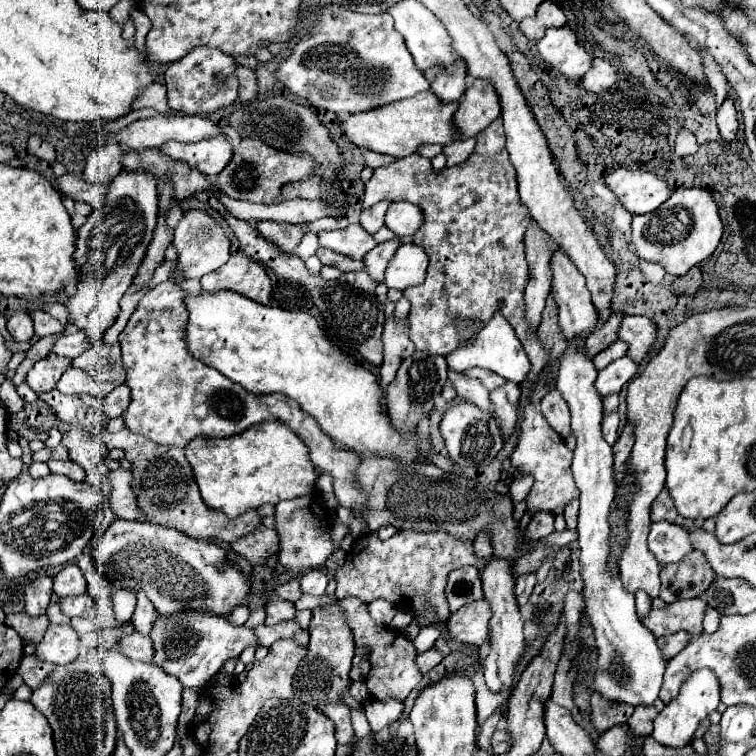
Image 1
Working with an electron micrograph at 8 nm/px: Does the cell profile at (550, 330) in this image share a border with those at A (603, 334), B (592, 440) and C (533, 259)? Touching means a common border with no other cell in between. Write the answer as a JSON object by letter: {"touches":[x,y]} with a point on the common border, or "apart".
{"A":"apart","B":{"touches":[564,352]},"C":{"touches":[542,311]}}

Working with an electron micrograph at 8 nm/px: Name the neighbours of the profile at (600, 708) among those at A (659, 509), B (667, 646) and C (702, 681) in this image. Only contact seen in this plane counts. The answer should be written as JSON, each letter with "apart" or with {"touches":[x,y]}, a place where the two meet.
{"A":"apart","B":"apart","C":"apart"}

